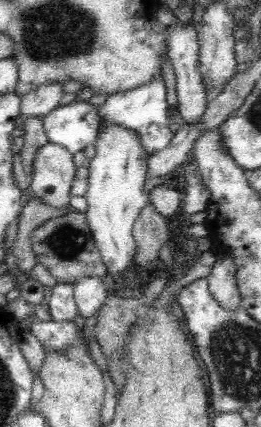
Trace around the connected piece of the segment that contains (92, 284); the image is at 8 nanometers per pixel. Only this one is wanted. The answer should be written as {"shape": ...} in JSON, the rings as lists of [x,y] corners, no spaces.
{"shape":[[[83,278],[74,284],[74,300],[85,319],[96,316],[111,293],[105,278]]]}

